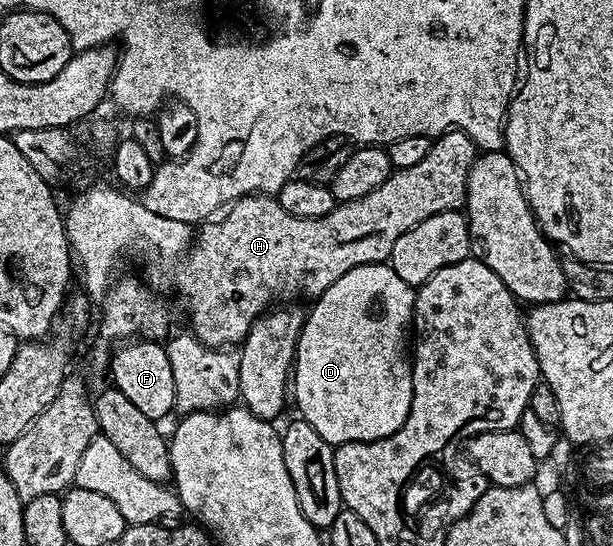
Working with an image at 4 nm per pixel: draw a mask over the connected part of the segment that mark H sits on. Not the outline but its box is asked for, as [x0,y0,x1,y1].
[178,129,479,349]

